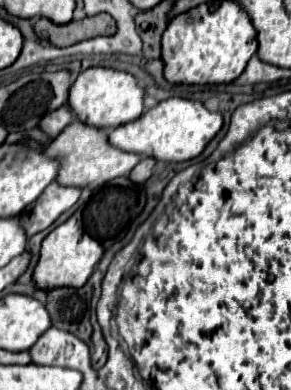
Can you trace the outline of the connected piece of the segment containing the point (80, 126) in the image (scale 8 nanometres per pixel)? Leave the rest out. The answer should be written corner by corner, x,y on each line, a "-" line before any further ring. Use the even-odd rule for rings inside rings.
76,120
72,126
66,126
50,146
44,148
44,154
50,158
56,158
60,162
60,178
56,178
64,186
78,186
78,188
100,188
102,184
128,176
132,168
142,160
138,154
118,150
116,146
110,144
108,132
102,128
86,126
84,122

